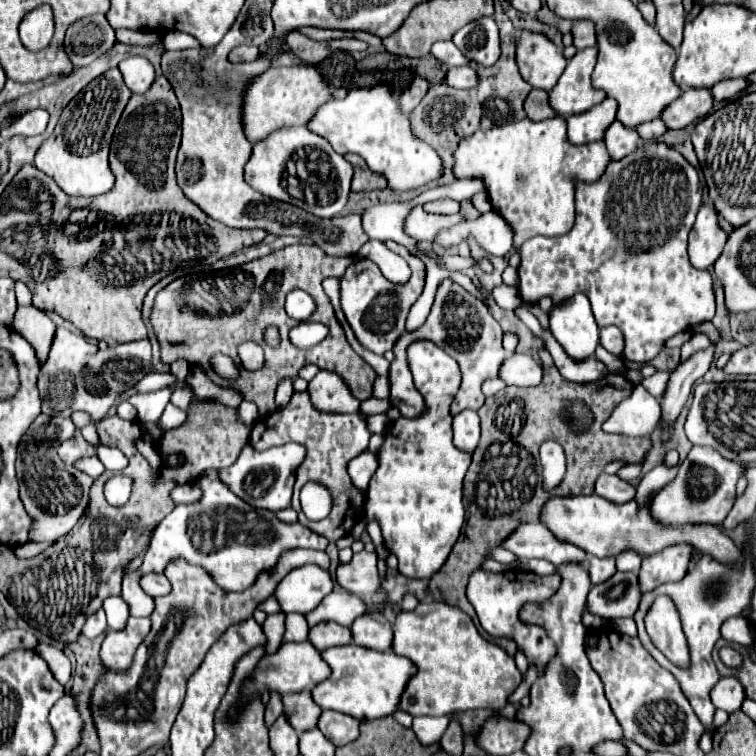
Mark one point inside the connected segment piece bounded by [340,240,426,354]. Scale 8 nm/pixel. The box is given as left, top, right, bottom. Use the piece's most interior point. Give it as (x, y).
(376, 308)

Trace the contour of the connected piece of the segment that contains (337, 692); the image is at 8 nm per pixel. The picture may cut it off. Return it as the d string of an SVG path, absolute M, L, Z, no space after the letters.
M354 642L346 646L328 648L322 652L322 656L332 668L332 676L312 690L316 704L320 704L320 708L324 710L328 708L344 712L348 716L356 716L358 720L384 718L398 712L402 692L410 678L416 674L416 664L412 664L410 658L396 656L394 652L364 648Z

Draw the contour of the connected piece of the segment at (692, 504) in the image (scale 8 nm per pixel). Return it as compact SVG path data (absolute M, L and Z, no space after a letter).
M694 446L688 458L678 466L678 474L672 482L660 488L660 492L652 500L652 516L656 516L664 524L682 524L692 520L708 522L708 524L722 524L736 500L736 482L744 476L746 464L724 460L712 448Z

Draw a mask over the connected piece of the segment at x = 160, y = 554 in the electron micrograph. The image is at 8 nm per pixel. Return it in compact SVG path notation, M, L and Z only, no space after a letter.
M208 470L198 480L204 496L194 504L178 504L166 520L162 520L152 536L152 544L144 554L142 566L124 576L122 598L130 604L132 616L150 616L154 612L154 598L140 588L140 578L148 572L164 574L168 562L186 560L202 566L212 580L228 592L242 592L250 588L260 574L270 572L282 552L292 548L314 548L326 550L328 538L312 532L300 522L286 524L276 518L270 510L252 508L238 496L234 496L218 478L216 470Z

